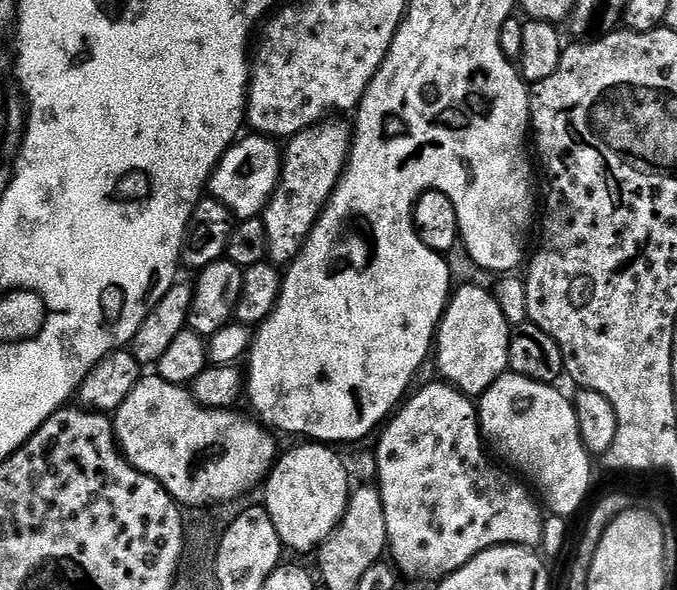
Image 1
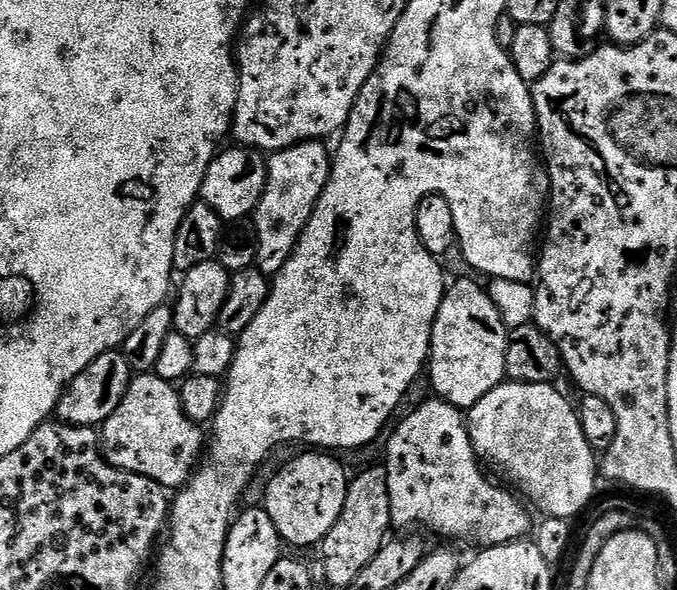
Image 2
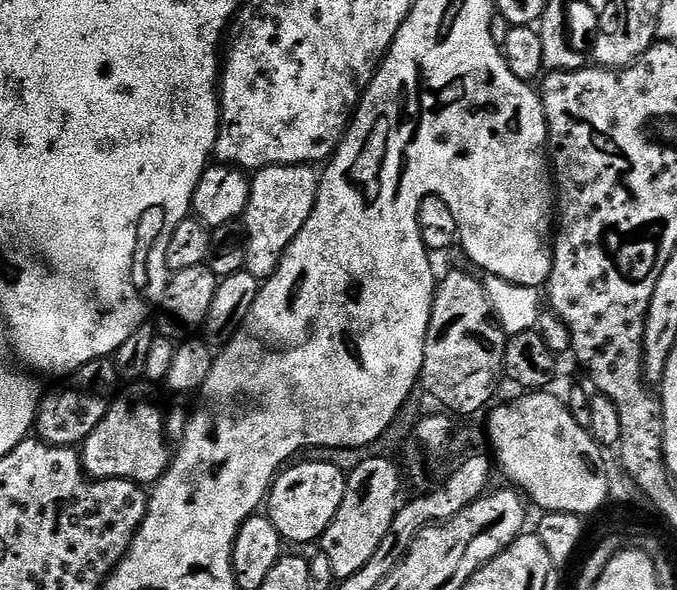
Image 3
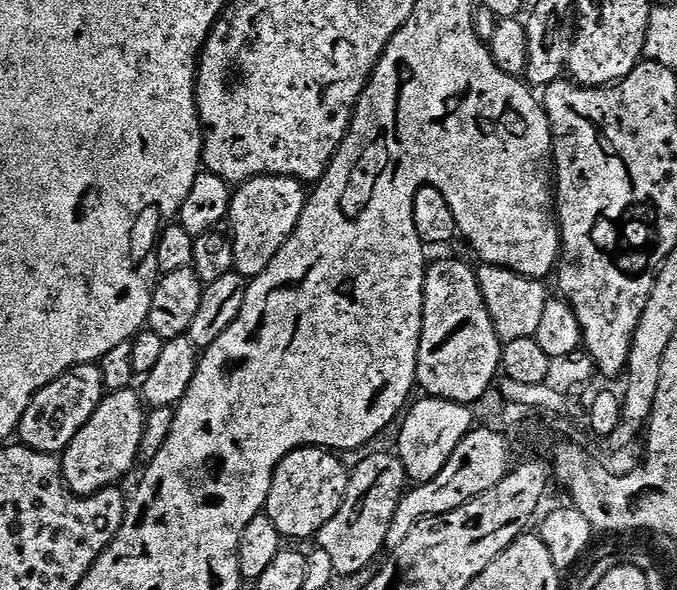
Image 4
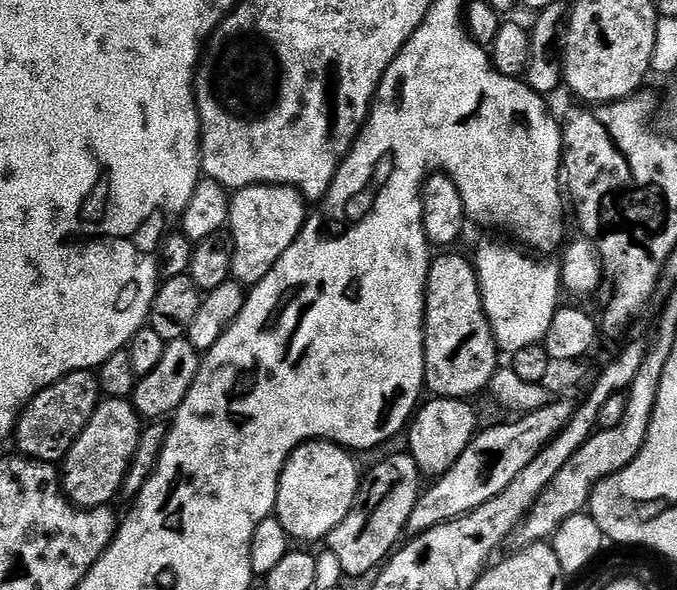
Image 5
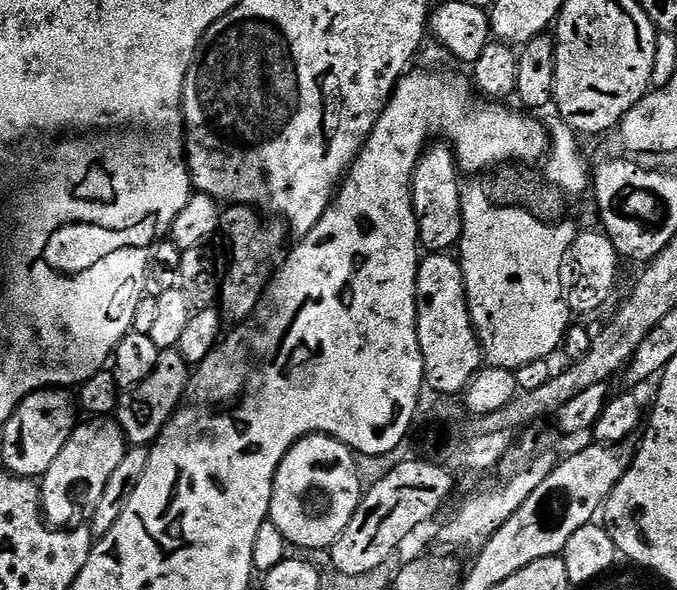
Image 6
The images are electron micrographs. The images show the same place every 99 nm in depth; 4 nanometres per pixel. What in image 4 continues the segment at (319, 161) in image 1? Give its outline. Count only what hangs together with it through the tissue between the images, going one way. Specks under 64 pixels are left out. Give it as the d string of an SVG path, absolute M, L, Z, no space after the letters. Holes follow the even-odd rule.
M255 176L235 189L230 209L230 236L234 246L235 271L246 277L257 276L294 234L304 213L306 188L293 176ZM240 188L240 189L239 189Z

